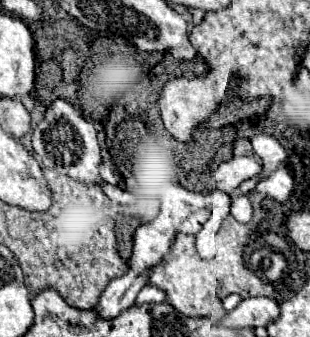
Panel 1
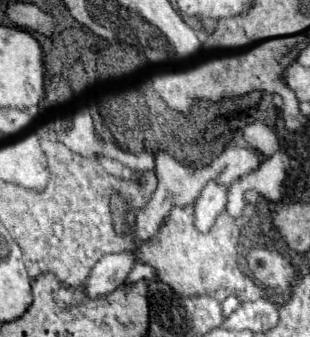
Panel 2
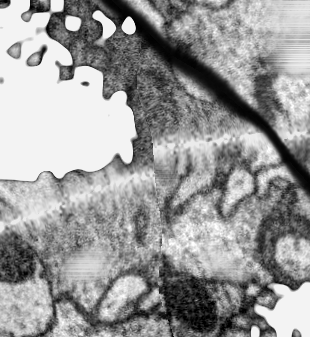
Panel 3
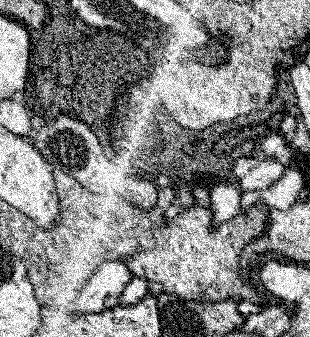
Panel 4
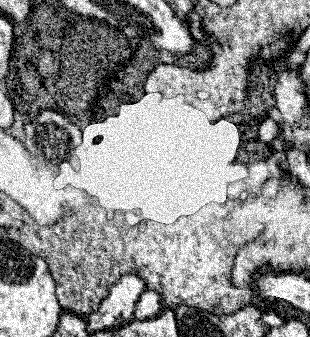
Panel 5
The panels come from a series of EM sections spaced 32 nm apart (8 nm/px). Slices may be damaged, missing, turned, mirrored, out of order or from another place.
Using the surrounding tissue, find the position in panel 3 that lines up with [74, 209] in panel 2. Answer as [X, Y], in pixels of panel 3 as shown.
[100, 219]

